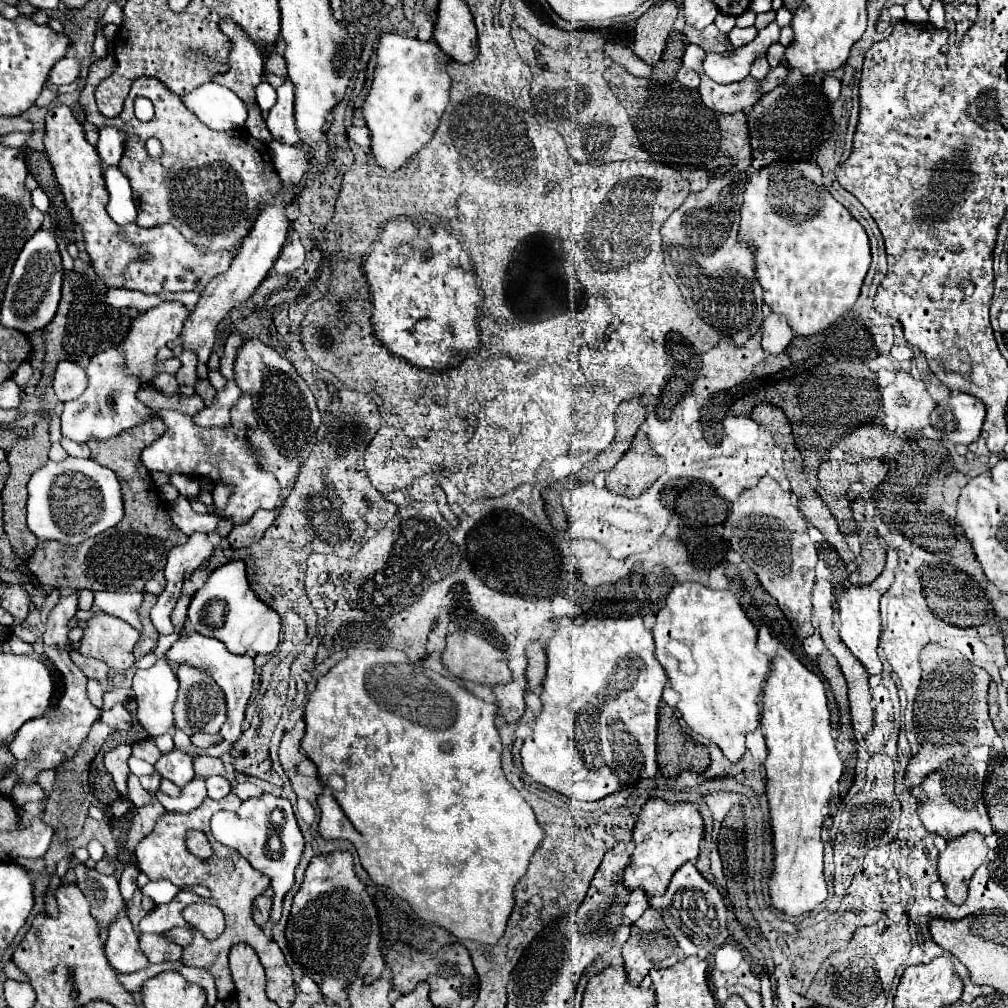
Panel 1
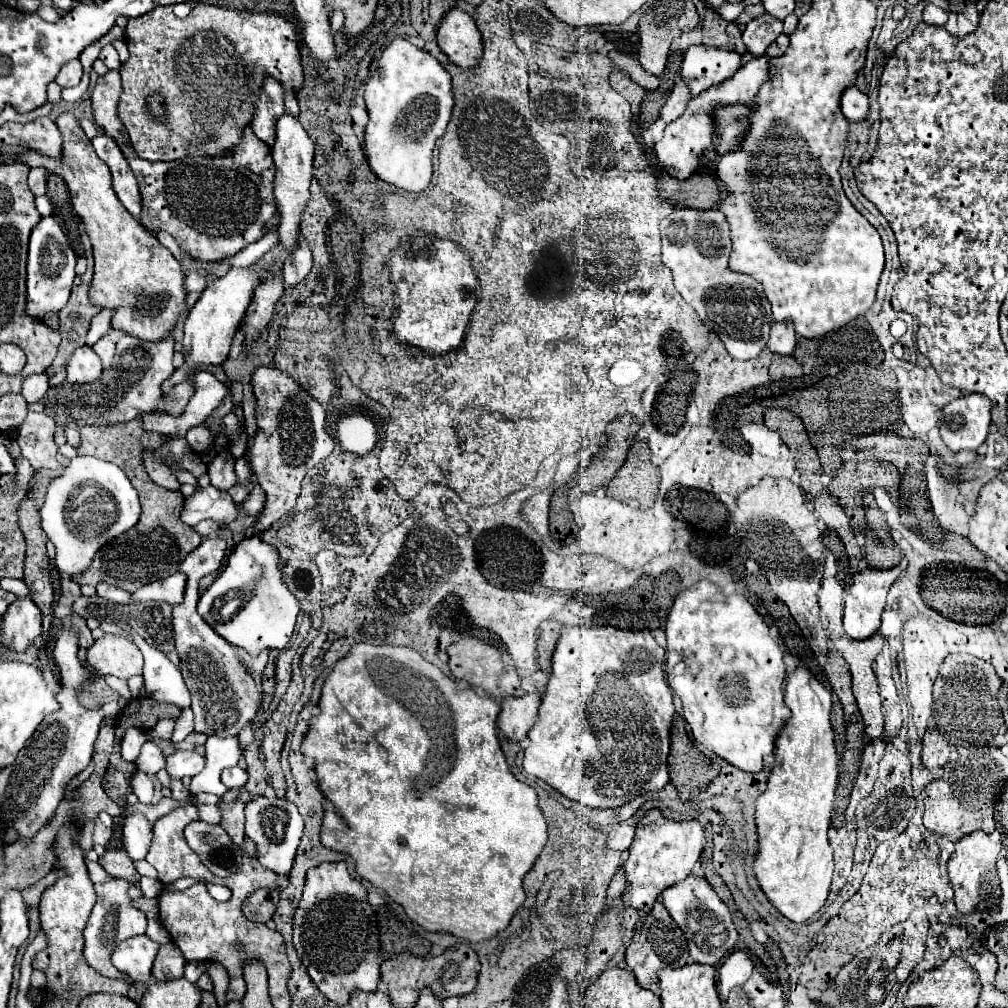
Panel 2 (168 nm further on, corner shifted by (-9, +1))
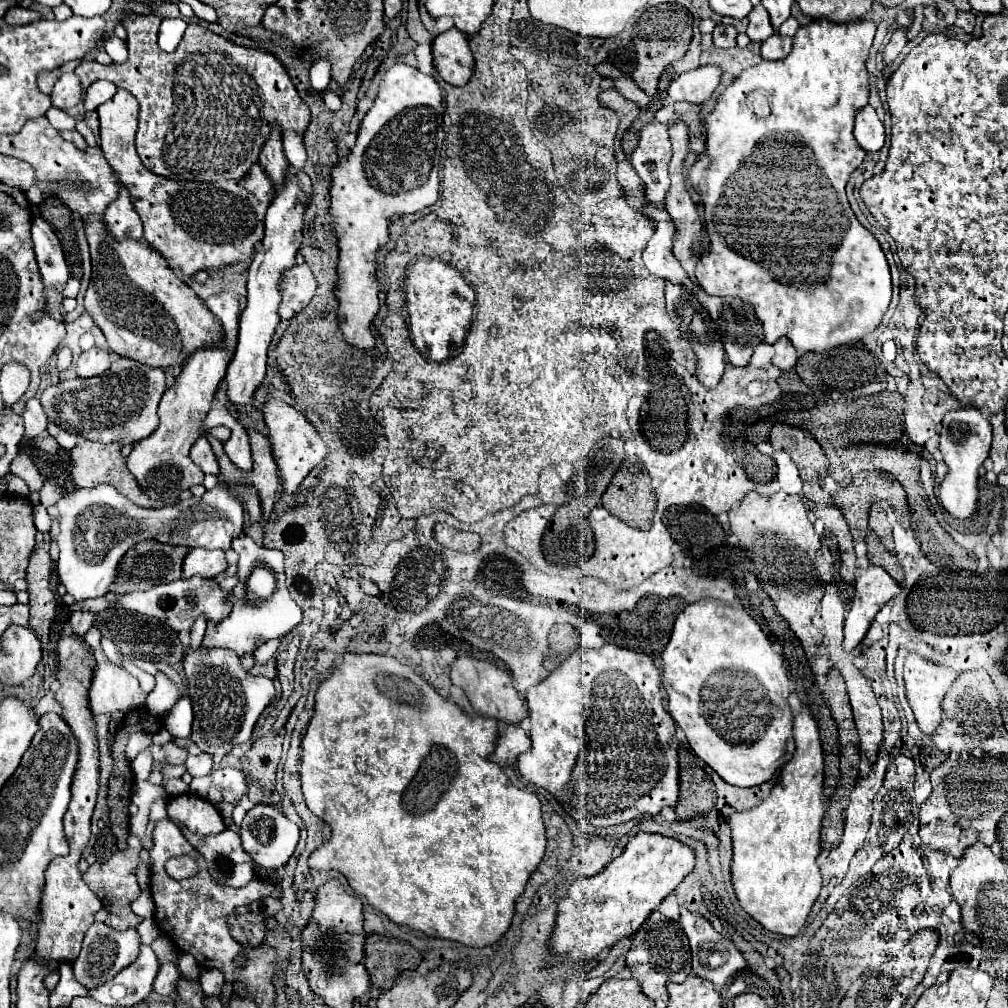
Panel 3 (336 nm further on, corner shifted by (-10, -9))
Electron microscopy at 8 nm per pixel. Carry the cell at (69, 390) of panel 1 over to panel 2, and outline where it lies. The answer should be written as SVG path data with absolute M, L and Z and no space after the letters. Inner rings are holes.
M90 346L78 348L66 366L68 384L90 384L96 382L100 374L102 374L102 364Z

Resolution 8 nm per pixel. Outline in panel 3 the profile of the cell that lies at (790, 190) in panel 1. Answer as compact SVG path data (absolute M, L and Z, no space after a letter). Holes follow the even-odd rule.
M815 20L807 26L801 26L793 38L793 50L787 58L779 62L763 60L757 66L751 66L743 70L717 98L717 106L711 114L703 120L705 126L705 150L699 154L697 162L689 170L689 182L699 192L701 202L705 206L705 228L709 234L709 252L701 256L697 262L695 276L701 284L701 288L709 296L737 296L743 302L751 304L755 310L757 320L763 326L765 338L763 342L773 344L781 336L787 336L797 352L827 352L831 348L849 344L853 340L861 340L869 332L873 332L879 324L883 314L887 312L887 306L891 302L891 274L887 258L875 240L875 236L859 224L855 218L847 196L845 196L845 184L851 176L851 172L863 162L865 150L855 142L853 126L855 116L861 108L867 106L869 98L869 74L865 68L865 60L869 56L869 48L873 44L877 26L869 20L855 20L845 24L833 24L829 20Z

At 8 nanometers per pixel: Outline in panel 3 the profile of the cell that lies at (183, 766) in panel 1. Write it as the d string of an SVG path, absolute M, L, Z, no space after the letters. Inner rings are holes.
M197 754L197 756L189 756L185 760L185 766L191 776L207 776L207 774L211 774L213 760L209 754Z

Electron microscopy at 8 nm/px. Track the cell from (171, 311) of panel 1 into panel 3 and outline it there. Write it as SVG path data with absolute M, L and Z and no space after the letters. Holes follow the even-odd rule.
M117 358L109 370L93 378L73 378L49 386L41 394L41 404L51 422L71 434L101 444L137 444L155 432L159 424L157 406L167 390L165 370L149 368L129 358Z

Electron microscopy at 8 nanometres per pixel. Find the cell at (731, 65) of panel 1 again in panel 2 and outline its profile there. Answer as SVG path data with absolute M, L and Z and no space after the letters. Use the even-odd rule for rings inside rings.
M704 44L690 46L682 62L682 78L692 94L700 94L712 86L732 78L742 66L742 56L724 48L708 48Z

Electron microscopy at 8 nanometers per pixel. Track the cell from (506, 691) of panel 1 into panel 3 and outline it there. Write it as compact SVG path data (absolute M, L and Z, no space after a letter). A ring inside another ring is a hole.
M509 724L505 728L505 734L499 738L497 748L489 756L489 760L499 764L501 768L507 768L507 766L513 766L517 762L519 754L527 752L529 748L531 748L531 740L523 732L523 728L519 724Z

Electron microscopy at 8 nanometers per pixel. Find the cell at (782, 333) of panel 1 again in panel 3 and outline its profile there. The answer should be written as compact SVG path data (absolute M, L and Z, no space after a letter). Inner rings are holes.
M787 338L777 340L775 344L775 356L773 356L773 366L777 366L781 372L789 372L795 362L797 362L797 352L791 346L791 342Z

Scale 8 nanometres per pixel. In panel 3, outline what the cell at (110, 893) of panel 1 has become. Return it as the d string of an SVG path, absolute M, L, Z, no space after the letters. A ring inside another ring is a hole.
M93 922L93 926L87 930L85 940L83 940L83 948L81 954L75 958L73 962L73 974L75 980L79 984L83 984L87 990L99 988L101 984L105 984L107 980L111 980L119 970L127 968L131 962L135 962L137 954L139 954L139 934L135 930L123 930L117 932L113 928L109 928L103 922Z

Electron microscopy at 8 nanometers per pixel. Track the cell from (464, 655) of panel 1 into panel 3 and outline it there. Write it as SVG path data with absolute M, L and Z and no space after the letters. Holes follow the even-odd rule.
M461 656L451 664L451 682L459 688L463 688L465 696L469 698L473 710L479 716L487 718L527 718L527 704L519 696L519 692L513 688L511 674L507 670L497 668L491 662L481 662L469 656Z

